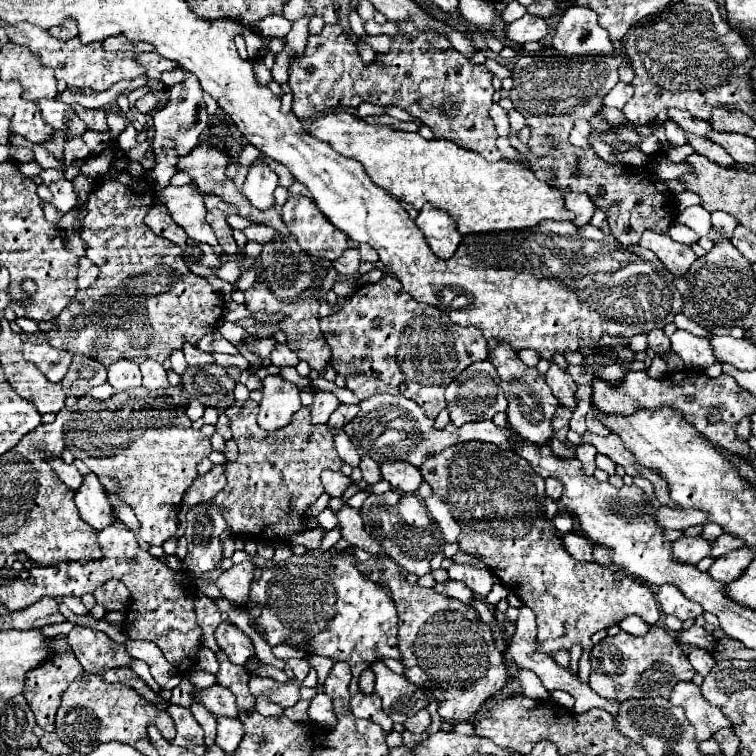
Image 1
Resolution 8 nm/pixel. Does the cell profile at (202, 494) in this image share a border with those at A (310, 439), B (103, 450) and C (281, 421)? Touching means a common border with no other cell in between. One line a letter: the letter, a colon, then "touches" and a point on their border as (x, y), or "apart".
A: touches (225, 483)
B: touches (186, 490)
C: apart

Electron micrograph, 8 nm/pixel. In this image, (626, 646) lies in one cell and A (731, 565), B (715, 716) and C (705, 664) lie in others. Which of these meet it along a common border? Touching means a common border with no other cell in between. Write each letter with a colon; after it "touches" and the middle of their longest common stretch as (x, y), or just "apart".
A: apart
B: touches (676, 684)
C: touches (690, 664)

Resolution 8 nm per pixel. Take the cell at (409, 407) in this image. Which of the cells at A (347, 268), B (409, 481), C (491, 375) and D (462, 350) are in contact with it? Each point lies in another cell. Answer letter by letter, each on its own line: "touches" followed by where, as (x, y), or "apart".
A: apart
B: touches (402, 461)
C: touches (468, 422)
D: touches (404, 397)

